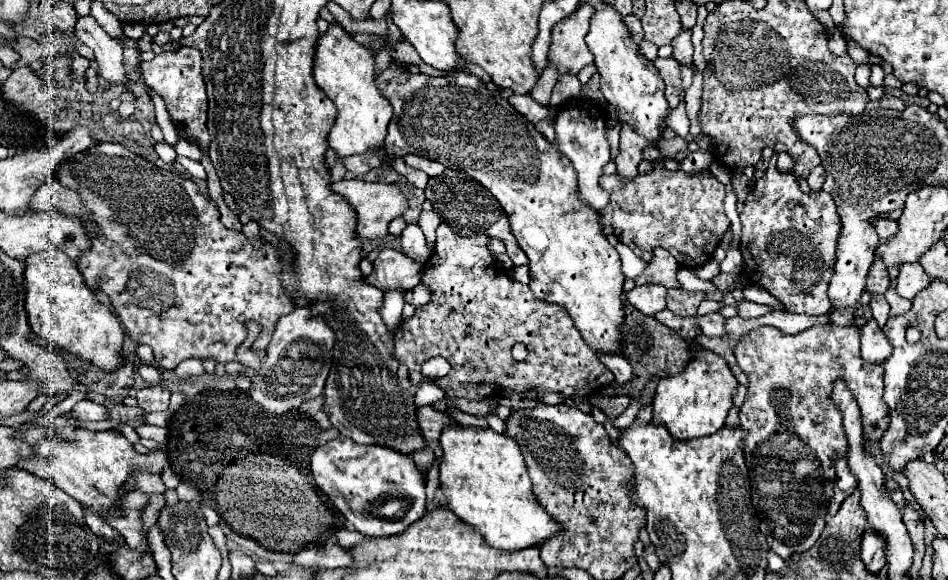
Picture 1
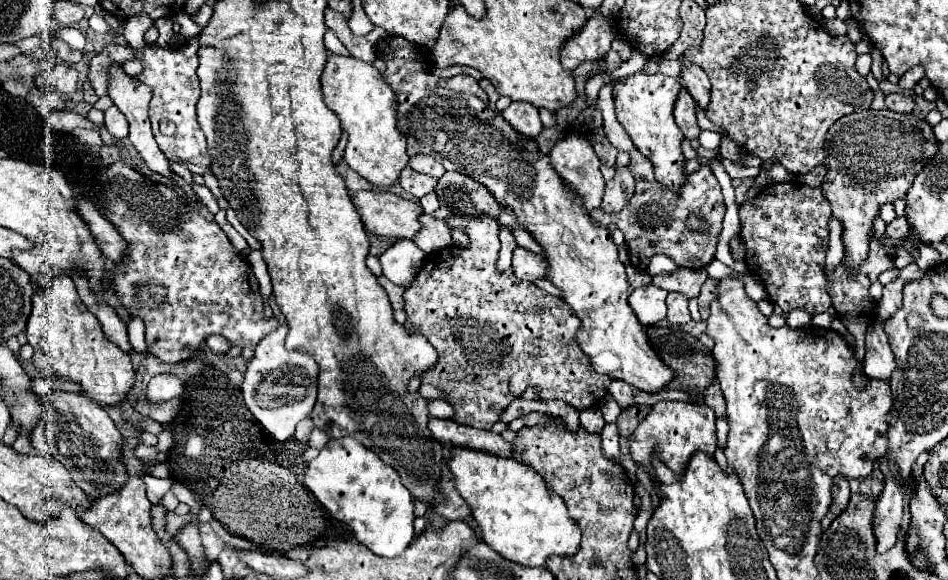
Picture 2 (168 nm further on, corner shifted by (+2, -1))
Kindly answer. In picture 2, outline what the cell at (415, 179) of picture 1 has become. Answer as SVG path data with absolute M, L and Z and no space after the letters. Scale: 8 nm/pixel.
M405 167L401 171L401 179L399 179L401 187L405 191L409 191L413 197L421 199L427 193L433 193L437 187L437 177L429 177L429 175L421 175L417 171L413 171L411 167Z

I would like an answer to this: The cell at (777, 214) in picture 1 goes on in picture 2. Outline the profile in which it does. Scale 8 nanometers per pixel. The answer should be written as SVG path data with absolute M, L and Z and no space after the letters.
M773 183L755 197L753 203L739 207L741 239L747 247L747 269L761 277L769 301L785 313L803 309L811 315L831 307L825 279L825 251L829 243L829 201L815 187L803 183Z

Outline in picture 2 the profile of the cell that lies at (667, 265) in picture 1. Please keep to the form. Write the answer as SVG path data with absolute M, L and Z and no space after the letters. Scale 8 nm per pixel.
M704 268L677 269L675 273L655 275L651 283L665 289L665 291L677 291L677 293L683 293L687 299L693 299L699 295L699 289L707 278L709 277Z

